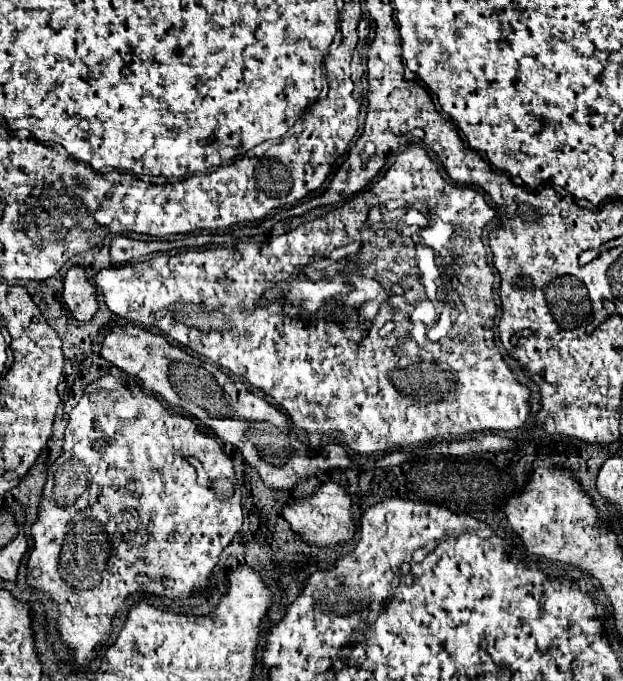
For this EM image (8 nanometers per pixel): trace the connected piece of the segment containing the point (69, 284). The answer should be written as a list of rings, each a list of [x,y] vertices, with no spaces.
[[[70,267],[64,277],[64,301],[78,320],[89,321],[98,310],[96,291],[84,277],[82,267]]]

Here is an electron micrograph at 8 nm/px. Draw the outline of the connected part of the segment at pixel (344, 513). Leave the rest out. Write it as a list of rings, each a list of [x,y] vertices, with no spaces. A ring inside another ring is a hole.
[[[332,481],[322,483],[310,499],[286,505],[284,519],[292,525],[292,529],[296,533],[302,535],[302,539],[316,543],[320,547],[324,547],[324,545],[334,547],[336,543],[348,541],[354,535],[354,521],[350,515],[350,497],[338,483],[332,483]]]

